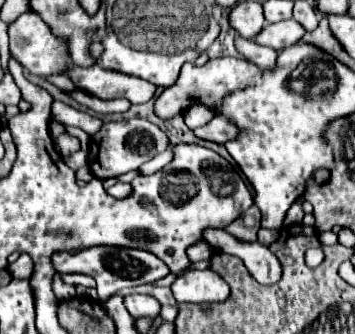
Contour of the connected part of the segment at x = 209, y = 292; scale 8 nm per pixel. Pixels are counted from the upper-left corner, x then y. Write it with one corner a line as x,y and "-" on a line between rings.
196,270
190,276
180,276
171,285
176,302
222,302
228,296
228,286
218,278
216,272

